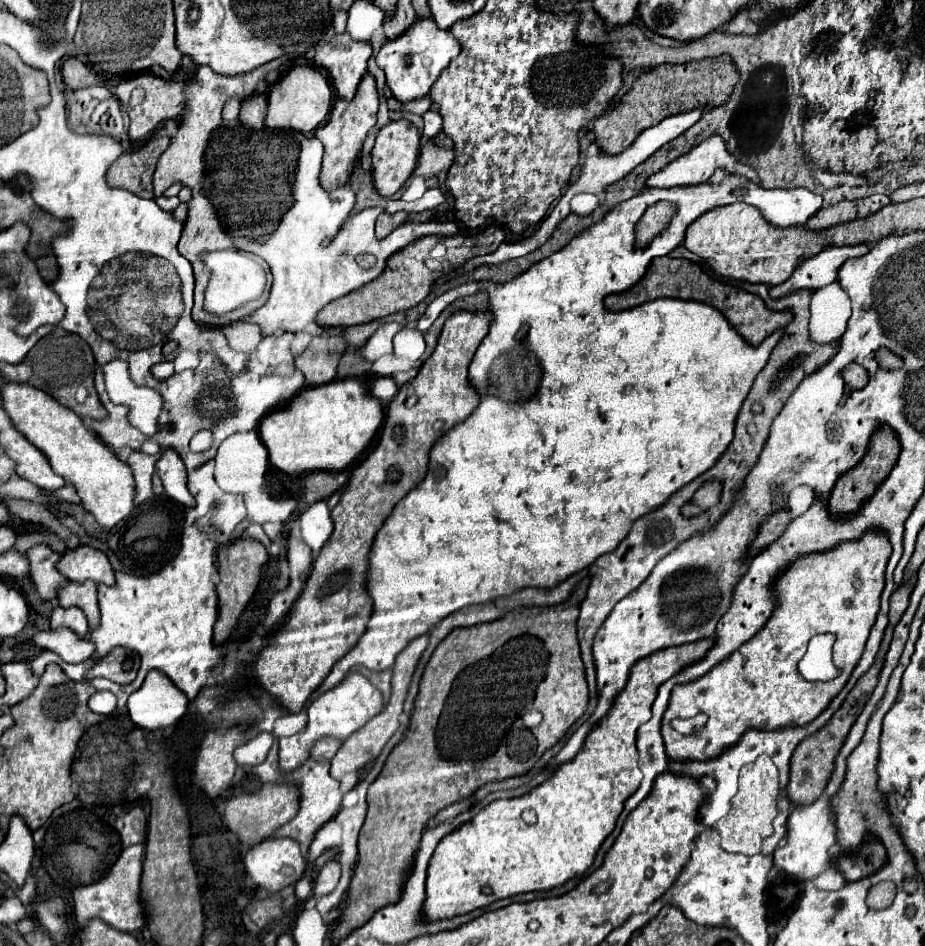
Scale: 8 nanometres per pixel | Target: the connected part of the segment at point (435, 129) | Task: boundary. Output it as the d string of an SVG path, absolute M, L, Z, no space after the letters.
M427 111L422 115L424 121L423 135L434 138L442 130L443 119L440 113Z

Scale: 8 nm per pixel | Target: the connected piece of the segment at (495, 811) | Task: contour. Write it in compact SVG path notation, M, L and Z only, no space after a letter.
M712 638L698 640L686 646L674 646L666 650L658 650L636 662L630 670L628 682L624 690L618 694L618 700L612 702L608 714L590 730L582 750L574 756L574 760L564 762L558 770L540 786L530 790L518 798L498 798L484 806L470 822L464 822L454 832L446 834L428 868L426 880L426 904L424 916L428 920L446 920L460 916L464 912L472 912L476 908L484 908L500 898L510 898L514 894L538 892L562 886L566 880L586 872L606 836L614 830L616 818L624 808L624 800L628 800L642 782L642 772L638 768L638 750L636 750L636 732L638 728L650 720L650 710L656 700L656 692L662 682L672 678L686 666L702 660L706 652L714 646Z

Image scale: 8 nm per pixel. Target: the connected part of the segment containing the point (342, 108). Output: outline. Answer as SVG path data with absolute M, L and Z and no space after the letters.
M368 72L362 78L356 96L350 102L336 100L328 122L322 124L314 132L324 142L324 148L326 148L324 168L322 168L322 176L320 176L320 182L322 182L324 188L330 188L332 190L332 188L344 184L350 178L352 168L354 168L354 164L360 158L360 150L362 150L364 138L370 132L370 128L376 124L376 114L378 114L378 92L376 92L376 82L372 78L372 74Z

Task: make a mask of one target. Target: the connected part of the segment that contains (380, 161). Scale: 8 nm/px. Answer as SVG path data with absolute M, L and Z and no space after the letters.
M408 120L390 122L378 132L376 144L372 148L372 178L374 178L374 188L380 196L390 198L394 192L398 192L404 186L404 182L410 178L410 174L416 168L418 150L420 150L420 136L416 126Z

